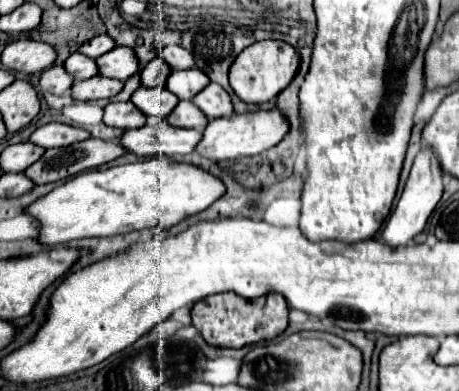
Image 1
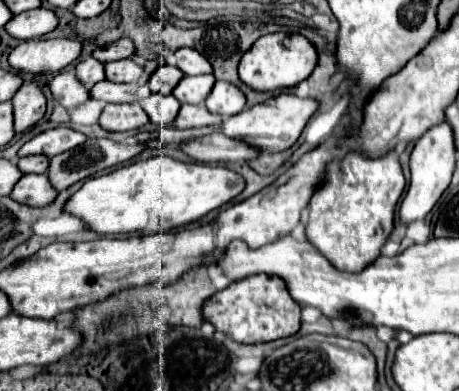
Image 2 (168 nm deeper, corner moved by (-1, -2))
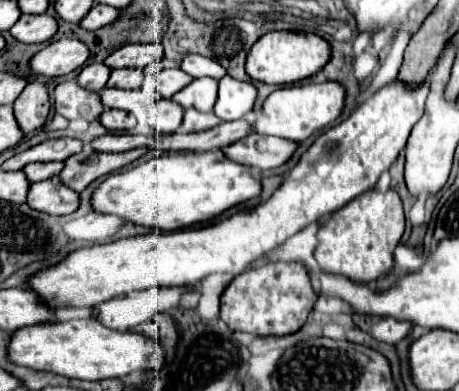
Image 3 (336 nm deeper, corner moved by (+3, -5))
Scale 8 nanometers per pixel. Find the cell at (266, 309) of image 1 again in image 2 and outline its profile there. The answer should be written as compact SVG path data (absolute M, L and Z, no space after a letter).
M254 274L232 282L228 288L216 292L210 300L206 300L204 318L212 322L216 330L232 334L236 342L256 344L294 336L300 330L300 310L302 306L290 298L290 292L286 290L286 282L282 278Z

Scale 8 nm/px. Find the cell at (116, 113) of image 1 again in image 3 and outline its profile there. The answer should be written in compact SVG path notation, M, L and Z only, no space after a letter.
M104 109L102 117L98 119L108 131L132 131L136 127L136 117L126 111L118 109Z

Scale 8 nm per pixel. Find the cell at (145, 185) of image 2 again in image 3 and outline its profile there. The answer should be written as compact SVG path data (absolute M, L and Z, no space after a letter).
M206 151L206 153L164 153L160 157L154 157L146 163L140 163L136 167L124 169L120 173L108 175L92 193L90 205L98 213L126 217L128 223L142 225L142 227L156 227L162 231L178 231L184 227L190 227L194 223L208 221L222 211L230 209L232 205L238 205L246 199L252 199L260 195L260 181L246 173L246 169L238 163L228 161L222 151Z

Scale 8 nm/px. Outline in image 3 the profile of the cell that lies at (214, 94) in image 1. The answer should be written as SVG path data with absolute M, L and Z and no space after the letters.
M222 77L218 87L218 99L214 105L214 115L222 121L242 119L254 107L256 101L256 87L252 83L236 81L232 77Z

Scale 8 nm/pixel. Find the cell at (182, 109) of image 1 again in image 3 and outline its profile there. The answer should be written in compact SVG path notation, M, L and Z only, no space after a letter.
M186 109L184 111L184 121L178 127L178 133L194 133L194 131L206 131L218 125L218 117L214 113L202 113L196 109Z

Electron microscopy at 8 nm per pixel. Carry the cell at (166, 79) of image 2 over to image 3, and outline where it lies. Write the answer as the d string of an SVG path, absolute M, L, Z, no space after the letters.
M174 67L174 69L162 69L156 79L158 79L158 93L164 99L170 99L174 93L178 93L180 89L184 89L186 83L192 81L192 77L186 75L178 67Z

